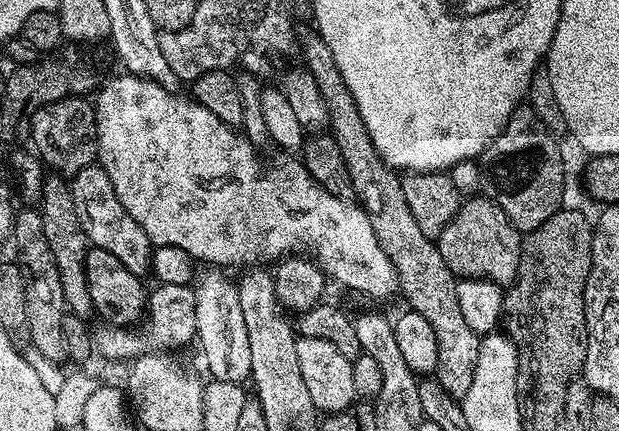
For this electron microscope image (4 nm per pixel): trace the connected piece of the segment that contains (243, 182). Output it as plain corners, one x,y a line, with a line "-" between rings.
123,76
114,78
101,91
100,98
95,98
94,101
96,130
98,131
98,163
106,171
106,175
110,175
110,183
114,183
114,191
122,203
122,207
126,207
126,211
130,211
130,219
134,219
134,223
138,223
138,227
142,227
142,231
146,231
149,242
153,246
182,247
182,251
186,251
189,257
197,262
209,261
212,264
209,266
212,267
242,265
246,261
252,261
248,263
268,263
264,261
272,260
275,262
277,259
283,259
297,251
307,251
309,254
316,253
312,255
314,255
316,264
323,269
325,278
332,280
333,277
338,284
345,285
348,289
354,289
358,293
365,293
368,297
397,296
400,287
398,275
394,271
390,259
386,259
386,251
382,251
382,247
378,247
378,239
374,236
374,227
370,227
370,219
364,214
364,210
360,208
359,204
338,195
330,195
330,191
326,191
326,187
319,185
299,160
284,161
281,165
272,165
269,169
264,169
263,163
260,162
259,155
261,154
258,149
233,126
218,119
218,115
214,115
214,111
202,107
197,101
191,100
187,96
179,97
178,94
172,93
176,91
169,86
159,85
157,81
152,81
149,77

